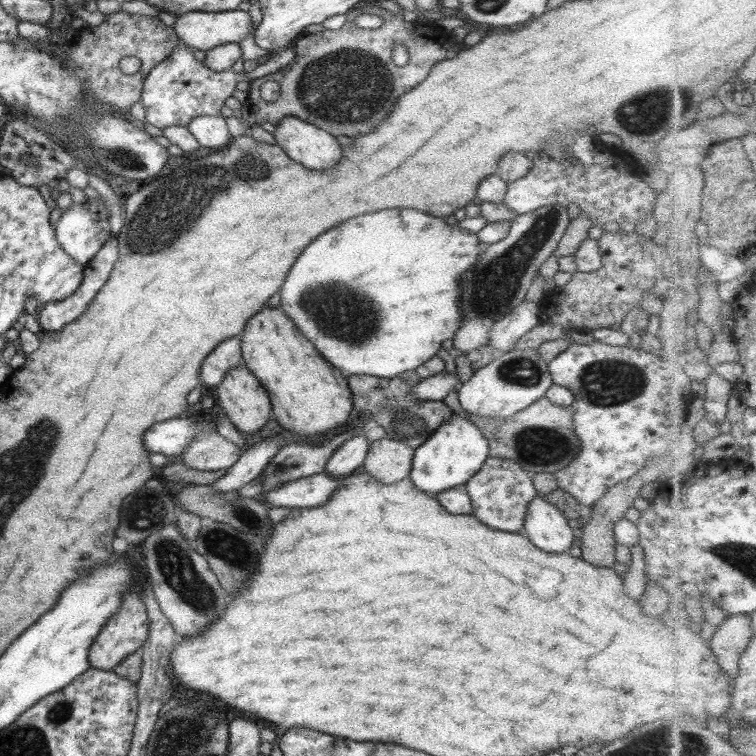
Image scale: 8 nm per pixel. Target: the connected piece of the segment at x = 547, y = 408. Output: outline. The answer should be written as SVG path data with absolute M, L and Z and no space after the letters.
M545 397L506 419L482 416L469 418L489 442L489 456L516 461L526 472L551 472L566 468L581 450L578 435L573 432L573 412L570 407L552 404Z

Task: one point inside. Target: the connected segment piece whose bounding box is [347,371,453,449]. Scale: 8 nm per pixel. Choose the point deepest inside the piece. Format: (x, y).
(386, 402)

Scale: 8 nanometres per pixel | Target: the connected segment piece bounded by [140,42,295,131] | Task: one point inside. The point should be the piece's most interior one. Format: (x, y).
(179, 88)

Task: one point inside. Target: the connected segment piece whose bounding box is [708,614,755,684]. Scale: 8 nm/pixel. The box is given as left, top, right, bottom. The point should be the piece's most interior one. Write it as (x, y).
(732, 641)

